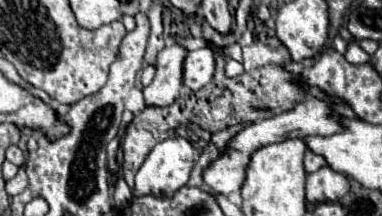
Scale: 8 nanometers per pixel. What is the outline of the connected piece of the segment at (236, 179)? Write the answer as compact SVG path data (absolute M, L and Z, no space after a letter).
M307 98L305 102L297 104L293 110L289 112L281 112L277 116L247 124L245 128L241 128L229 142L227 148L223 150L223 154L219 154L205 170L203 170L203 182L205 186L209 186L213 192L217 194L229 194L235 192L243 186L245 182L245 170L249 166L251 154L255 150L259 150L261 146L273 144L273 142L283 142L289 138L303 138L305 134L317 134L317 136L329 136L329 134L337 134L337 130L341 130L341 124L337 122L337 118L341 118L339 114L335 114L327 102L319 100L319 98Z

